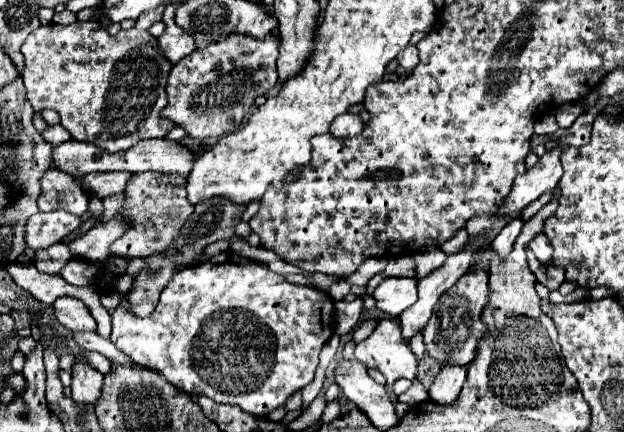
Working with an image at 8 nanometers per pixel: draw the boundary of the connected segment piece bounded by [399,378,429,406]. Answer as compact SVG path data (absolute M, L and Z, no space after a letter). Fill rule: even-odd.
M413 378L411 388L409 388L405 394L399 396L399 402L407 402L409 406L415 406L415 404L421 404L423 400L427 400L427 398L429 398L429 396L427 396L425 386L419 382L419 378Z

